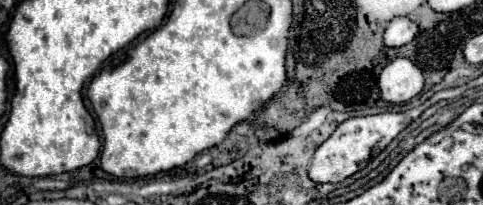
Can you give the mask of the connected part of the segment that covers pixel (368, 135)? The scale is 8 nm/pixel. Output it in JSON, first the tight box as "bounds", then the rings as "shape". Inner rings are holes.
{"bounds":[308,86,462,182],"shape":[[[462,86],[458,88],[450,88],[450,90],[440,90],[436,92],[430,100],[426,100],[424,104],[420,104],[418,108],[412,108],[408,112],[386,112],[386,114],[376,114],[376,116],[360,116],[360,118],[348,118],[344,120],[336,132],[316,150],[314,158],[312,158],[312,166],[308,170],[310,180],[314,182],[342,182],[348,176],[356,174],[358,170],[362,170],[372,158],[376,158],[414,118],[418,118],[426,108],[430,108],[432,104],[446,100],[446,98],[456,98],[462,94]]]}

